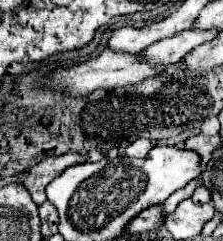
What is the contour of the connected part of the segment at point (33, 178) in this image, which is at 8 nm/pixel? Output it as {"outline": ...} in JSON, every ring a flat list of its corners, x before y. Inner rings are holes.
{"outline":[[67,152,61,156,49,156,45,160,41,160,37,166,33,166,25,176,23,176,23,186,29,190,33,202,39,206,43,204,45,198,45,186,57,178,65,168,75,166,85,162,85,156,77,154,77,152]]}

